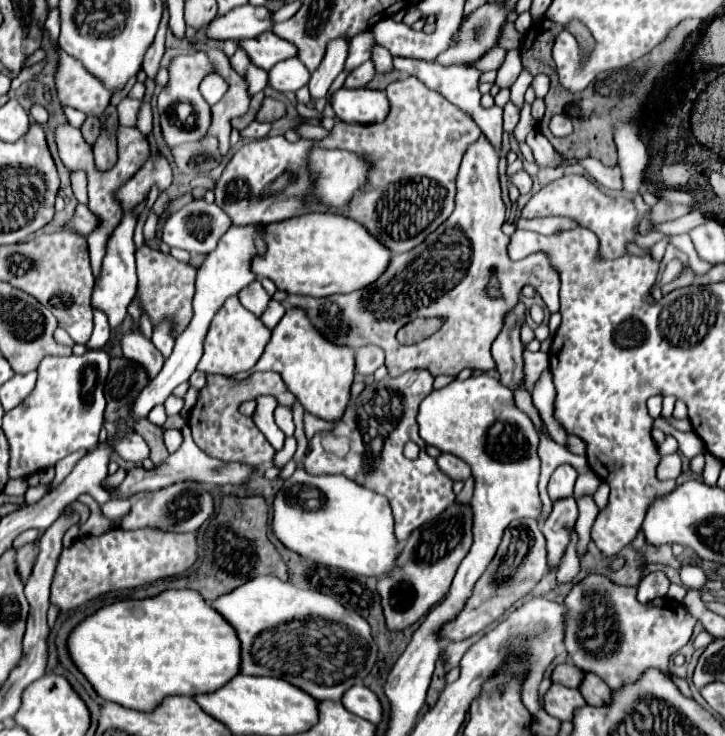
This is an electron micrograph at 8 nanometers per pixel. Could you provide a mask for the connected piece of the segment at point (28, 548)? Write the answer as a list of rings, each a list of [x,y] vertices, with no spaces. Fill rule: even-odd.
[[[28,543],[28,545],[22,545],[16,553],[16,563],[18,563],[18,573],[20,577],[26,581],[32,573],[32,567],[34,567],[34,561],[36,561],[36,555],[38,555],[38,547],[36,543]]]

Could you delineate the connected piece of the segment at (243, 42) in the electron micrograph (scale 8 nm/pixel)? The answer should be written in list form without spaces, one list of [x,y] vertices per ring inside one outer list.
[[[272,31],[252,39],[240,39],[236,45],[238,49],[244,49],[244,53],[248,53],[248,59],[264,71],[272,69],[278,61],[296,57],[296,47],[288,41],[282,41]]]

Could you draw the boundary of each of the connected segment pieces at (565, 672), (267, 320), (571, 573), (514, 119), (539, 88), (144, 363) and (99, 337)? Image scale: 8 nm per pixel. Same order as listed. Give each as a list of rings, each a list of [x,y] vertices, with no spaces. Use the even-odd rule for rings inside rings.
[[[566,663],[556,665],[554,671],[552,671],[552,675],[550,675],[552,683],[564,685],[564,687],[578,687],[580,681],[582,681],[582,677],[584,677],[582,669],[578,669],[576,665],[566,665]]]
[[[270,301],[270,303],[268,303],[268,309],[264,311],[264,315],[262,315],[260,319],[262,319],[262,323],[264,323],[268,329],[274,329],[276,323],[282,319],[284,313],[286,313],[286,309],[284,309],[278,301]]]
[[[572,533],[572,543],[570,547],[566,549],[566,555],[562,557],[562,563],[560,563],[560,569],[558,569],[558,583],[564,585],[564,583],[572,583],[574,577],[580,573],[580,561],[574,553],[574,545],[576,545],[576,533]]]
[[[508,101],[506,107],[504,107],[504,131],[512,133],[516,123],[518,123],[518,119],[520,119],[520,109],[512,101]]]
[[[539,74],[534,77],[532,81],[532,87],[536,91],[536,97],[545,97],[550,88],[550,80],[547,75]]]
[[[132,329],[120,341],[120,345],[122,345],[122,353],[124,353],[126,359],[130,359],[134,363],[140,363],[140,367],[146,369],[148,379],[154,379],[160,373],[160,369],[164,365],[164,359],[160,355],[160,351],[152,345],[152,341],[144,337],[144,333],[140,333],[140,331],[134,333],[134,329]]]
[[[94,309],[94,315],[96,315],[96,319],[94,319],[94,333],[92,333],[92,337],[88,339],[86,347],[88,347],[88,349],[102,349],[102,347],[108,343],[110,331],[108,331],[108,323],[106,323],[104,313]]]

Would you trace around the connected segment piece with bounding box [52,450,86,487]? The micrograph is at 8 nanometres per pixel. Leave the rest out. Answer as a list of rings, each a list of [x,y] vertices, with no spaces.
[[[85,450],[76,451],[76,453],[72,453],[72,455],[68,455],[68,457],[64,457],[58,465],[56,465],[56,477],[54,477],[54,481],[52,481],[52,487],[56,487],[56,485],[60,485],[64,479],[66,479],[66,475],[74,469],[74,465],[76,465],[76,461],[82,457],[86,453]]]

